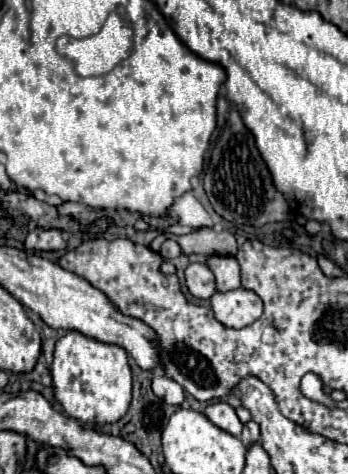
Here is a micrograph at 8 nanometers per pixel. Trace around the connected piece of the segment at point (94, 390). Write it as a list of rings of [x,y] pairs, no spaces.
[[[76,330],[58,338],[52,364],[54,396],[62,408],[84,424],[118,422],[132,400],[132,372],[128,366],[128,354],[122,346],[102,344]]]

